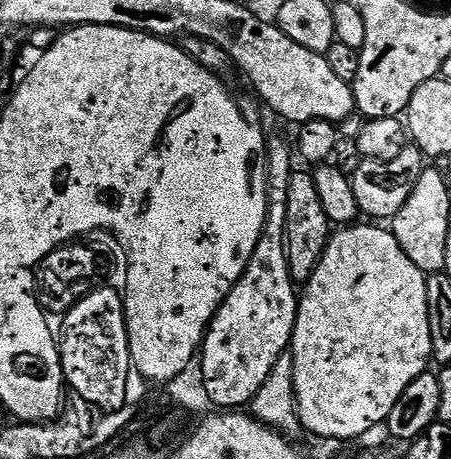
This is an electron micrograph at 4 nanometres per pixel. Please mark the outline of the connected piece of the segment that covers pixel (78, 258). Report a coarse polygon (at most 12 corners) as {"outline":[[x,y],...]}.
{"outline":[[95,224],[32,272],[66,315],[86,292],[127,290],[130,254]]}

